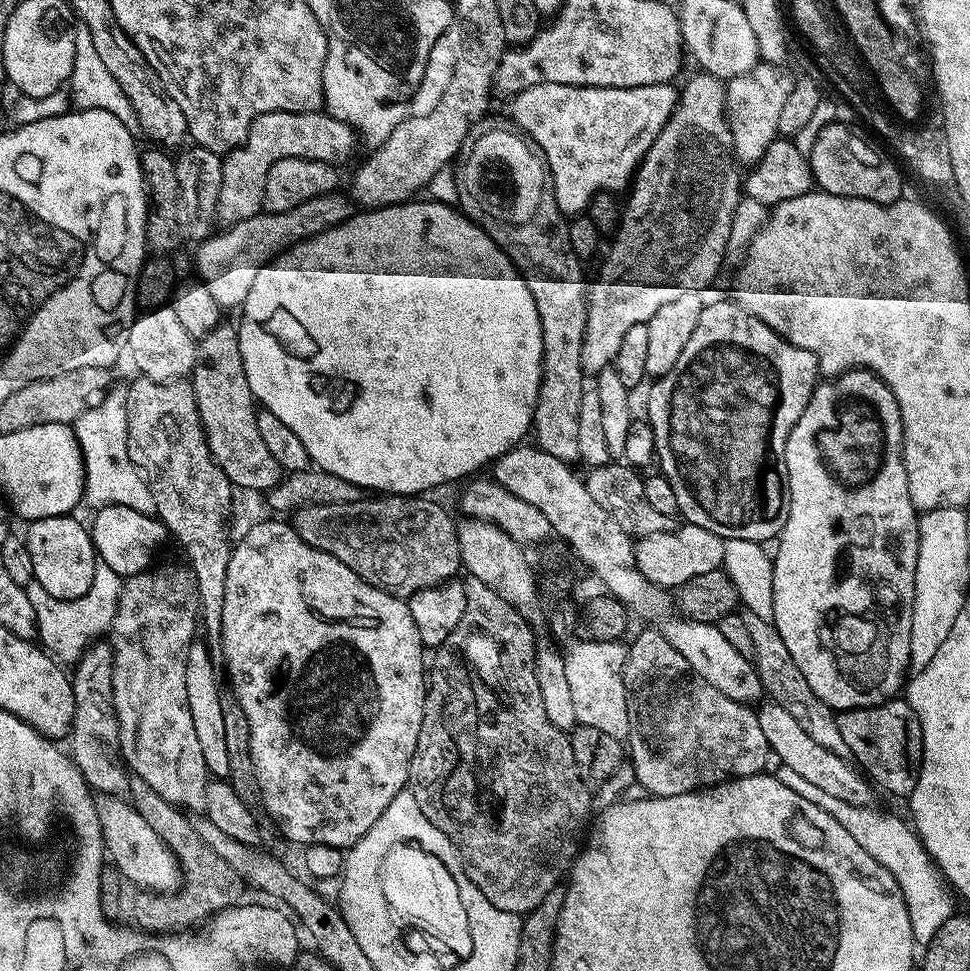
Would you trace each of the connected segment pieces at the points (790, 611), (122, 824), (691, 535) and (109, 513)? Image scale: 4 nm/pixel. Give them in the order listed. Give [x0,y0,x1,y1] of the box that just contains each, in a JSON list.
[[771,368,918,712],[96,795,182,894],[634,522,724,590],[89,504,168,578]]

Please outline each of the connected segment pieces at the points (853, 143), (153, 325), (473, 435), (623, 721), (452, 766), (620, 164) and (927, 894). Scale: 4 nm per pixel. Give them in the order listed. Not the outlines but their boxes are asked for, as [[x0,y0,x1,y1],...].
[[810,122,904,204],[126,304,197,383],[240,198,542,496],[566,640,628,741],[407,578,594,917],[512,83,678,216],[774,766,954,946]]

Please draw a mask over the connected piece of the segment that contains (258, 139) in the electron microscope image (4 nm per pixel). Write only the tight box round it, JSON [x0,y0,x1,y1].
[217,112,358,226]

